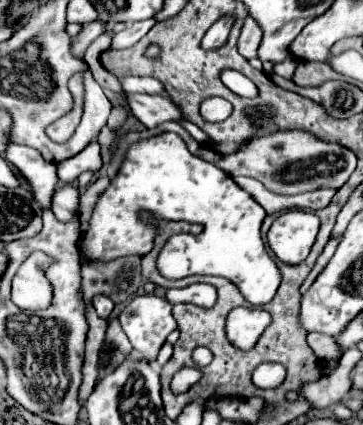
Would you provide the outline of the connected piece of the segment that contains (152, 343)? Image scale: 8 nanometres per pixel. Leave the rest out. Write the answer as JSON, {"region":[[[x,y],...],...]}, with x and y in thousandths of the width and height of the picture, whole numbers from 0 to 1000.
{"region":[[[430,692],[369,696],[331,734],[331,762],[364,814],[391,833],[391,842],[413,842],[413,856],[430,847],[457,791],[485,772],[474,715]]]}

